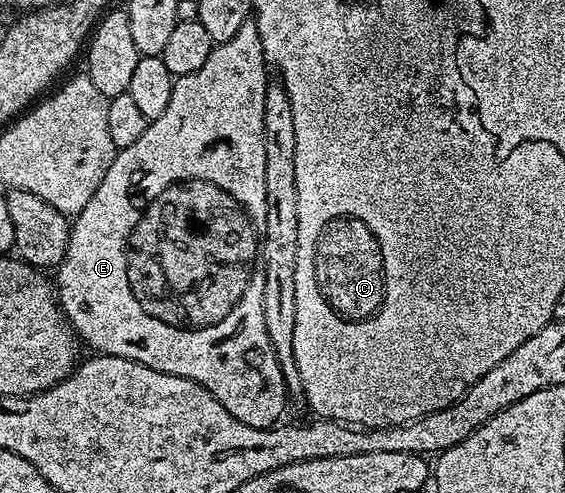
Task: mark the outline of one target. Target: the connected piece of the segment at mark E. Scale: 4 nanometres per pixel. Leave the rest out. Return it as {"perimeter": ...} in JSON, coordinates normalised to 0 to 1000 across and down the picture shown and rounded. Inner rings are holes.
{"perimeter":[[[439,34],[427,51],[427,59],[419,59],[419,67],[412,67],[412,75],[405,75],[405,83],[396,87],[381,87],[375,93],[370,116],[363,124],[363,132],[356,132],[356,140],[349,140],[333,152],[319,152],[310,160],[310,178],[299,197],[299,213],[292,221],[292,229],[285,229],[285,237],[265,243],[257,262],[257,270],[250,270],[250,278],[242,278],[242,286],[235,286],[235,294],[216,300],[205,312],[204,323],[193,335],[193,343],[186,351],[186,359],[179,367],[179,375],[172,375],[172,383],[165,391],[165,400],[158,400],[158,408],[150,416],[150,424],[143,424],[140,434],[131,438],[126,452],[126,471],[122,473],[122,493],[115,505],[115,517],[94,558],[94,588],[97,604],[104,617],[104,629],[113,647],[119,649],[127,673],[142,690],[147,688],[163,706],[163,714],[177,720],[205,720],[207,724],[221,724],[242,732],[250,740],[264,740],[264,748],[278,748],[285,757],[299,757],[313,765],[327,765],[335,773],[352,777],[370,799],[384,805],[384,813],[391,813],[391,822],[398,830],[405,830],[405,838],[412,838],[412,846],[419,846],[419,854],[427,854],[442,866],[485,866],[496,856],[494,840],[501,834],[501,809],[504,811],[504,787],[501,781],[501,759],[497,757],[497,740],[490,732],[490,716],[483,708],[483,700],[476,692],[476,675],[469,667],[469,639],[465,635],[465,619],[469,615],[469,546],[462,540],[462,519],[465,515],[465,475],[469,473],[469,245],[465,231],[469,229],[469,181],[476,166],[476,130],[473,118],[465,112],[465,93],[462,91],[462,67],[458,55],[451,49],[450,37]]]}

